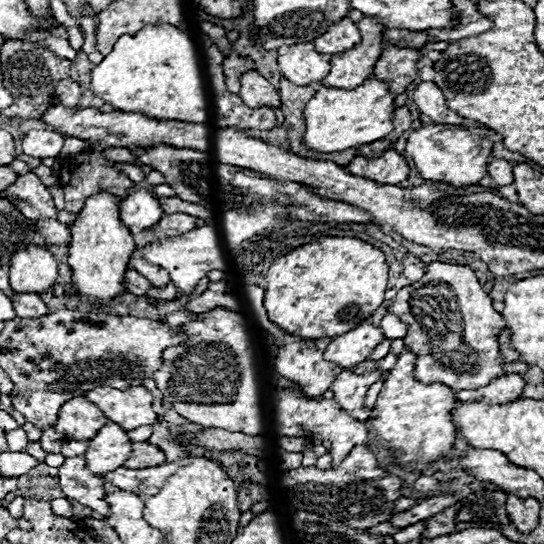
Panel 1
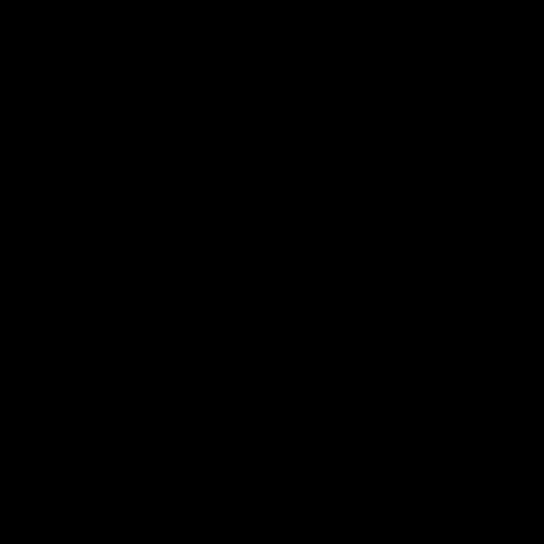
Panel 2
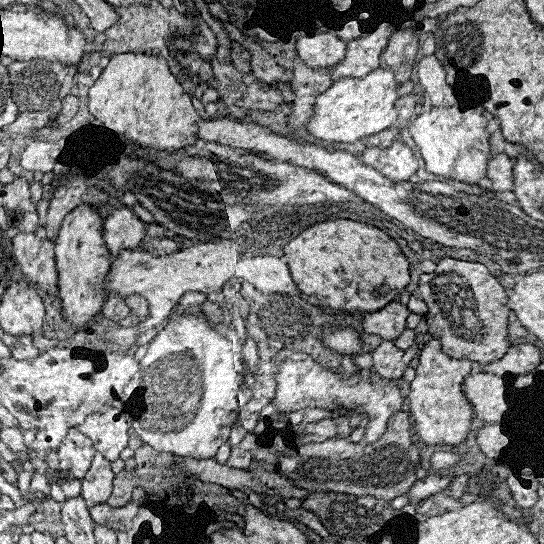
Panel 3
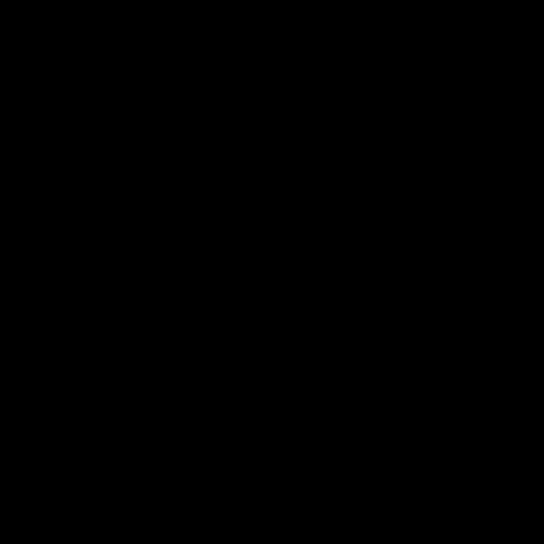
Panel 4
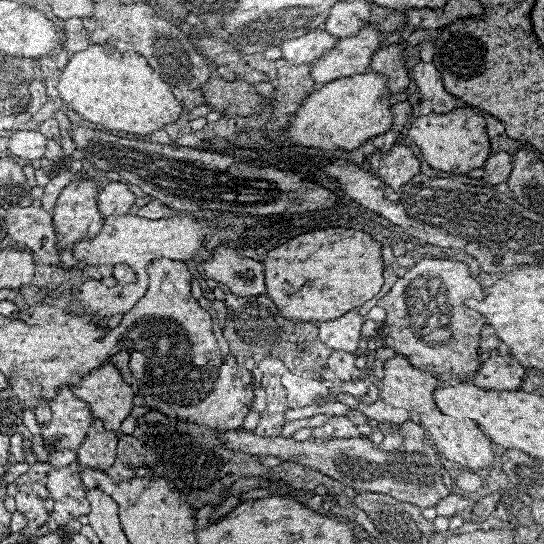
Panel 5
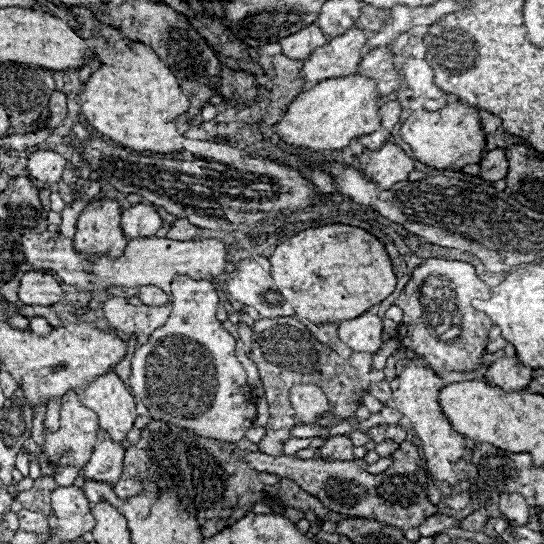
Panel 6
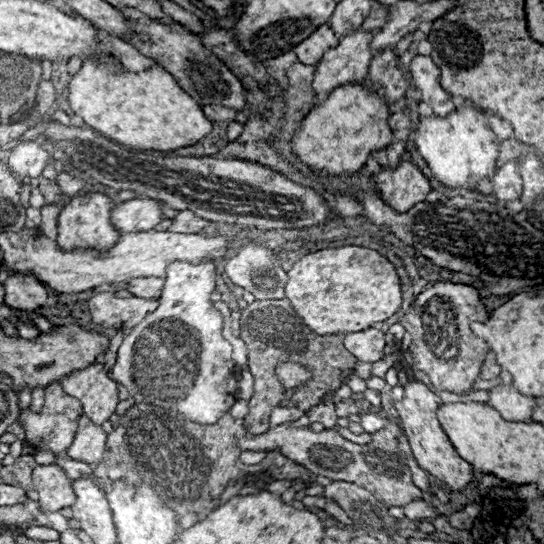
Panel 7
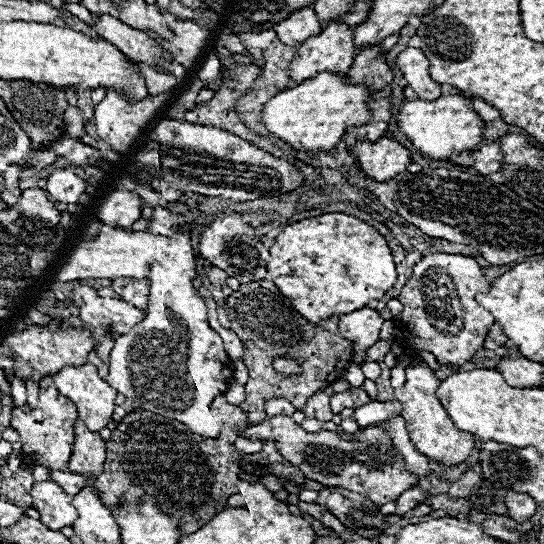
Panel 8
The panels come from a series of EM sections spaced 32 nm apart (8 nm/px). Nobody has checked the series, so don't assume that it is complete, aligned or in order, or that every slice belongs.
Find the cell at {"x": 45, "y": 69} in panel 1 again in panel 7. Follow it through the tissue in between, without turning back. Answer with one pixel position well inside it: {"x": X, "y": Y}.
{"x": 13, "y": 81}

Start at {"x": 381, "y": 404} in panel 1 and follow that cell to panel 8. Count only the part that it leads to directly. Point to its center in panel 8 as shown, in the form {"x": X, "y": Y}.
{"x": 430, "y": 428}

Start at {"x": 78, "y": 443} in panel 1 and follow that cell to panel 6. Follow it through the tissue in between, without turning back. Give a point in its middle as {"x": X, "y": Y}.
{"x": 67, "y": 476}

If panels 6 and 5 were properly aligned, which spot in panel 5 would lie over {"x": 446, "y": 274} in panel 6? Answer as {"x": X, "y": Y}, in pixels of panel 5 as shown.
{"x": 439, "y": 275}

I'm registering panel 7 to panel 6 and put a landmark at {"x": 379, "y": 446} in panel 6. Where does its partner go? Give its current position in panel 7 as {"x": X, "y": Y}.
{"x": 363, "y": 421}

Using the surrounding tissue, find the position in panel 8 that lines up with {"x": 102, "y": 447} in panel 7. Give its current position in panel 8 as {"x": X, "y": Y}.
{"x": 102, "y": 459}

